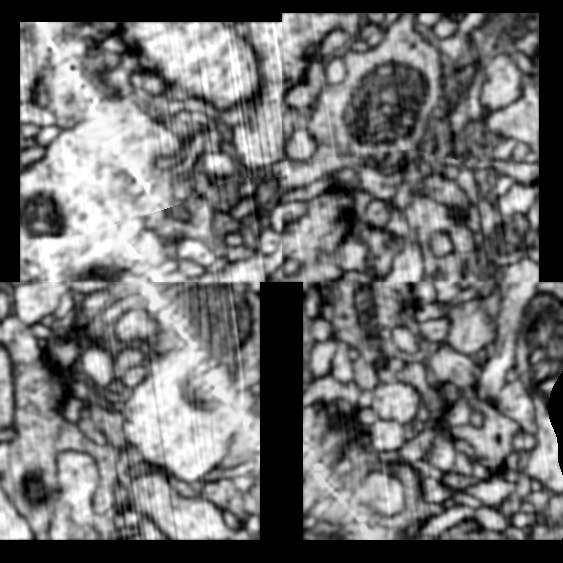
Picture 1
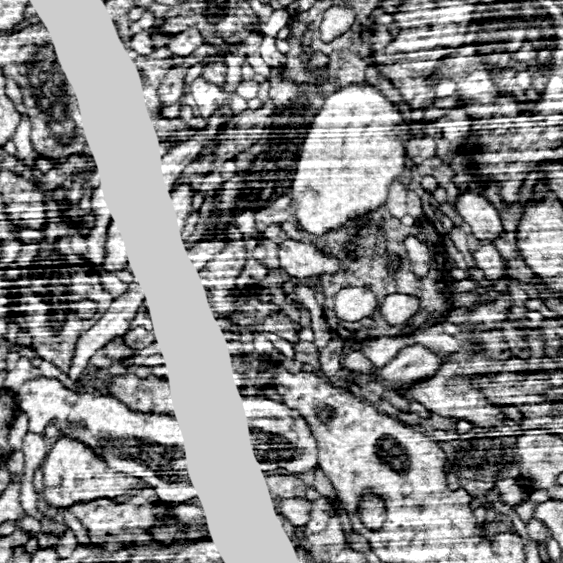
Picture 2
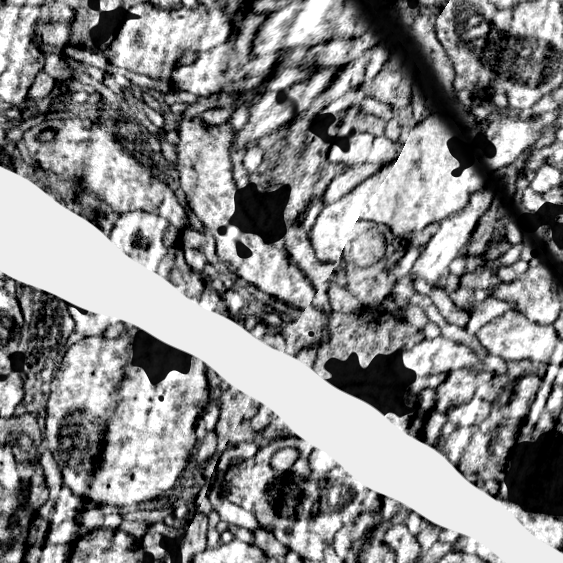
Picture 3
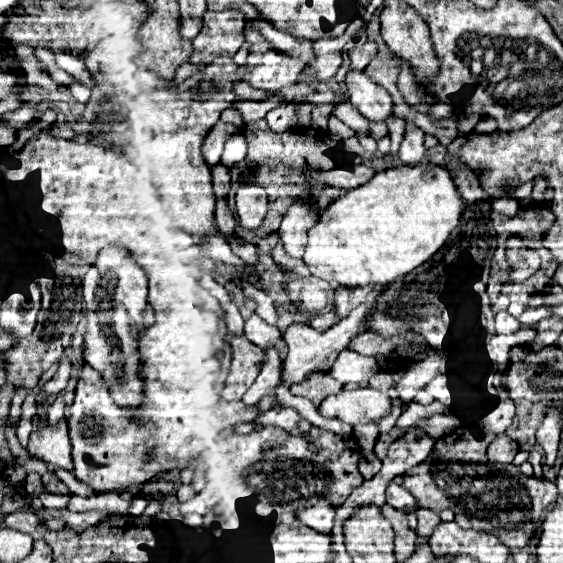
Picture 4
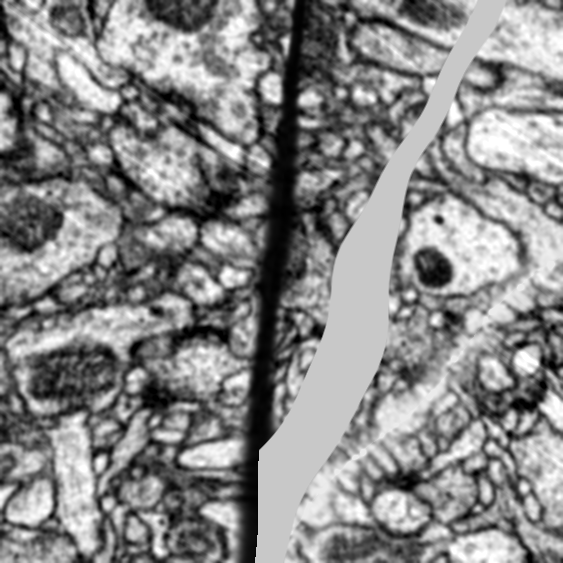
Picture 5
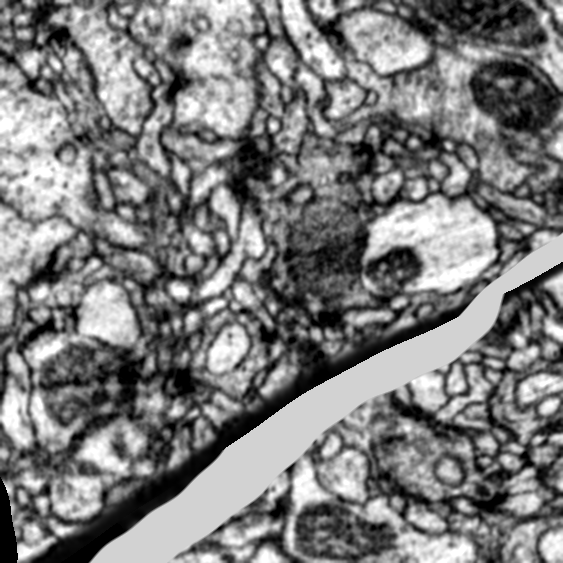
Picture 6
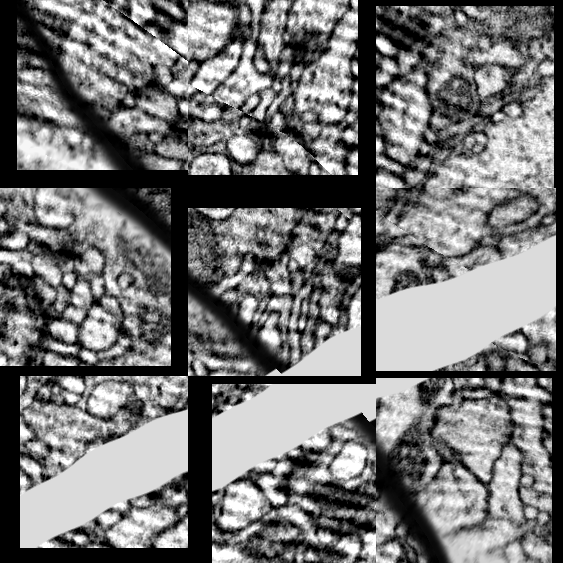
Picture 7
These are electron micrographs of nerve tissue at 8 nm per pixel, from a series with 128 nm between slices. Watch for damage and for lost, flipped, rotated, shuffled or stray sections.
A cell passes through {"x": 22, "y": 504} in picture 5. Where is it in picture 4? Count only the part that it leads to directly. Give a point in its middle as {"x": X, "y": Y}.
{"x": 79, "y": 197}

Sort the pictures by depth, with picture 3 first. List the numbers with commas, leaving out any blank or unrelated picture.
3, 4, 2, 7, 6, 1, 5

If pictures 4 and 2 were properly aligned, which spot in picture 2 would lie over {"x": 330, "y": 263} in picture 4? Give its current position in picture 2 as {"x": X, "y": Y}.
{"x": 312, "y": 222}

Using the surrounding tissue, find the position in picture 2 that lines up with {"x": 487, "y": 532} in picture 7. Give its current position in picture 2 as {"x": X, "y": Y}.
{"x": 22, "y": 513}

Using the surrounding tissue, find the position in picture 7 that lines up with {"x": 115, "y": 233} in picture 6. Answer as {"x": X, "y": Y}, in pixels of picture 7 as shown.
{"x": 427, "y": 233}

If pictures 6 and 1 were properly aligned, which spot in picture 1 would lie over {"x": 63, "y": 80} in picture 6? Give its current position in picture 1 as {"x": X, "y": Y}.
{"x": 144, "y": 105}

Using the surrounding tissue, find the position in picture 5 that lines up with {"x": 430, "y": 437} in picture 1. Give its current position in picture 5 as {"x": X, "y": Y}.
{"x": 448, "y": 427}

